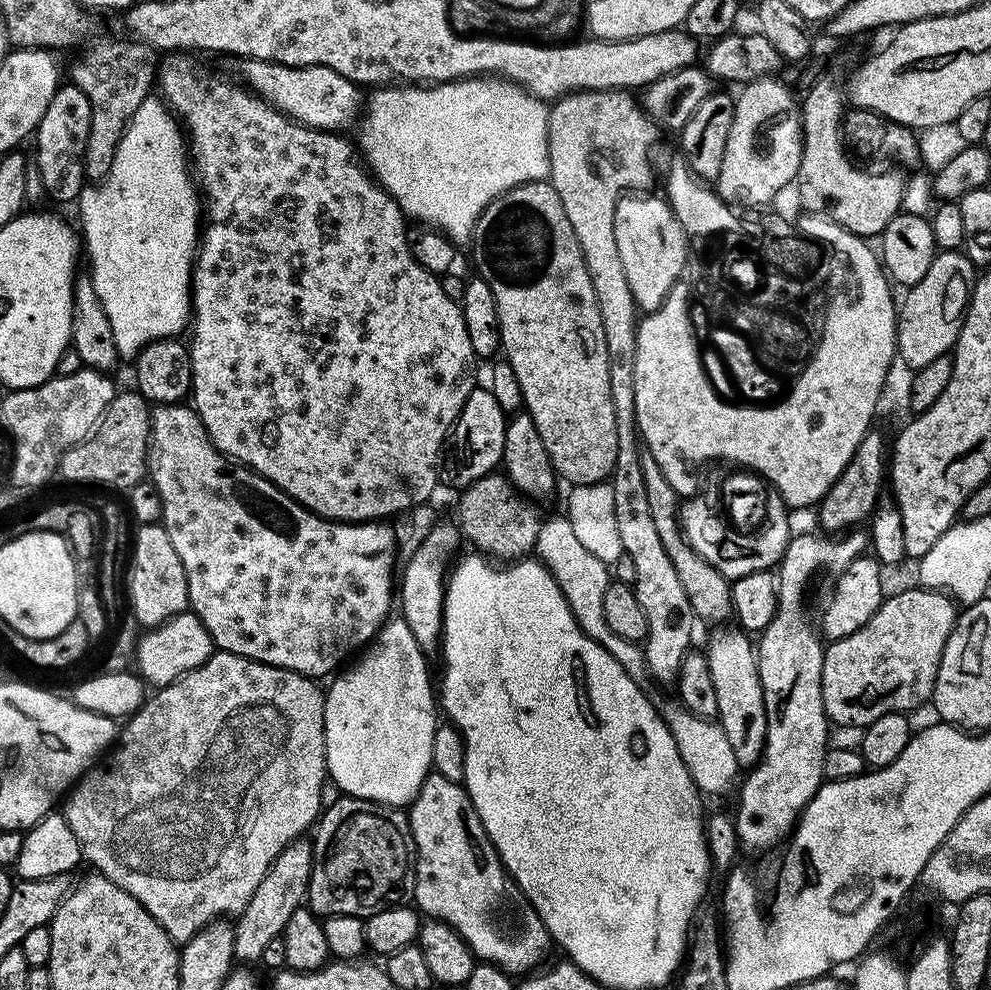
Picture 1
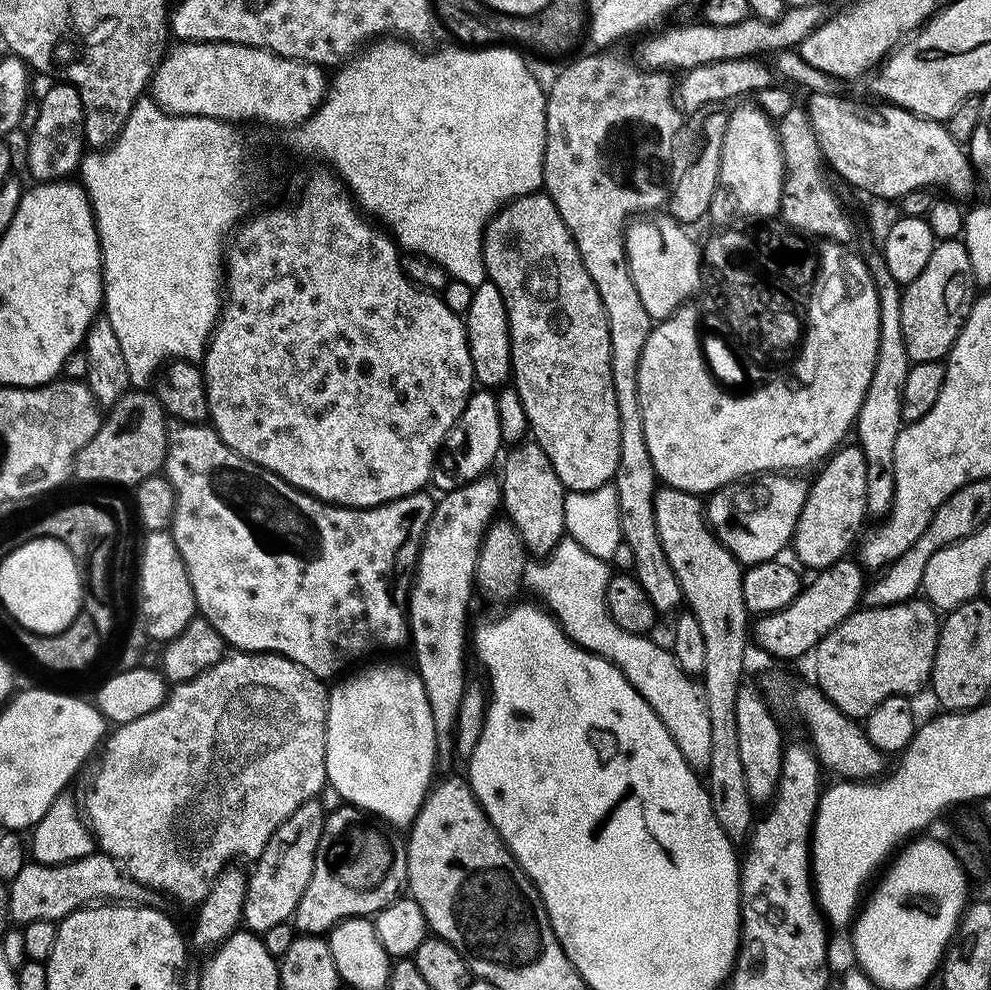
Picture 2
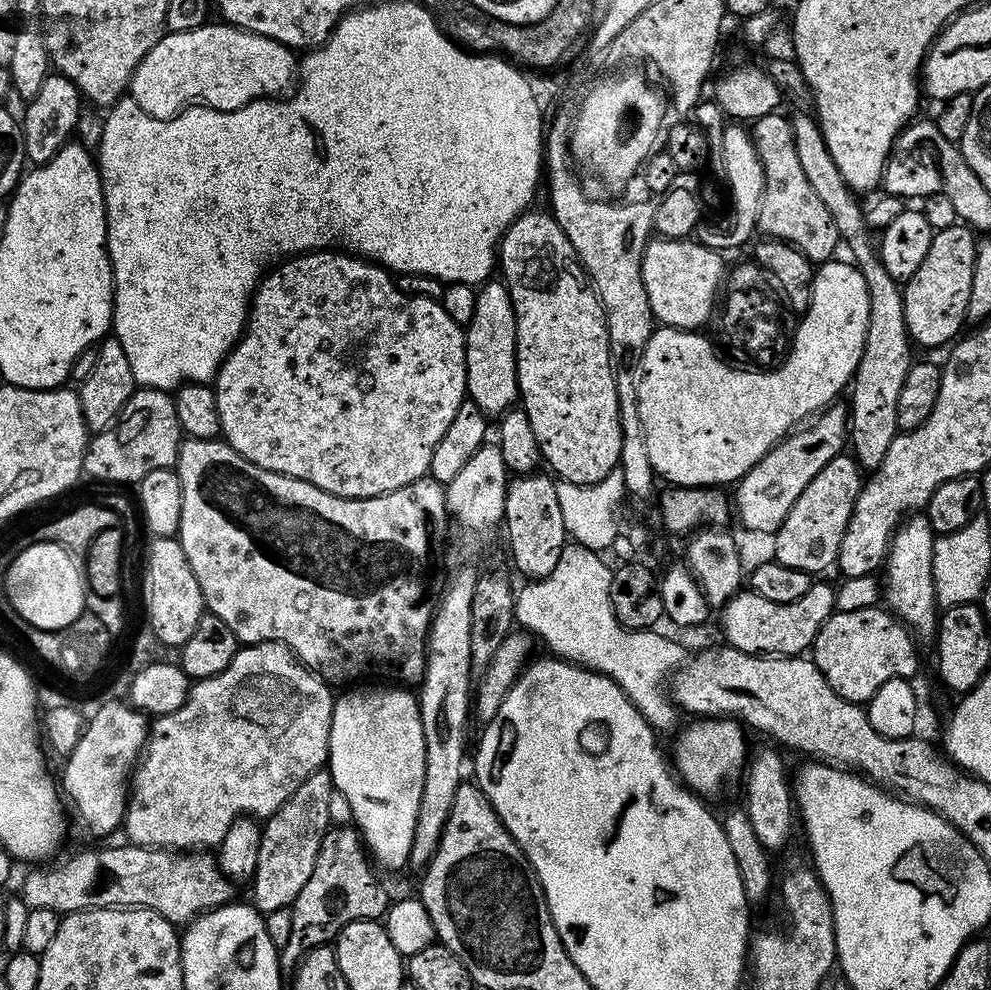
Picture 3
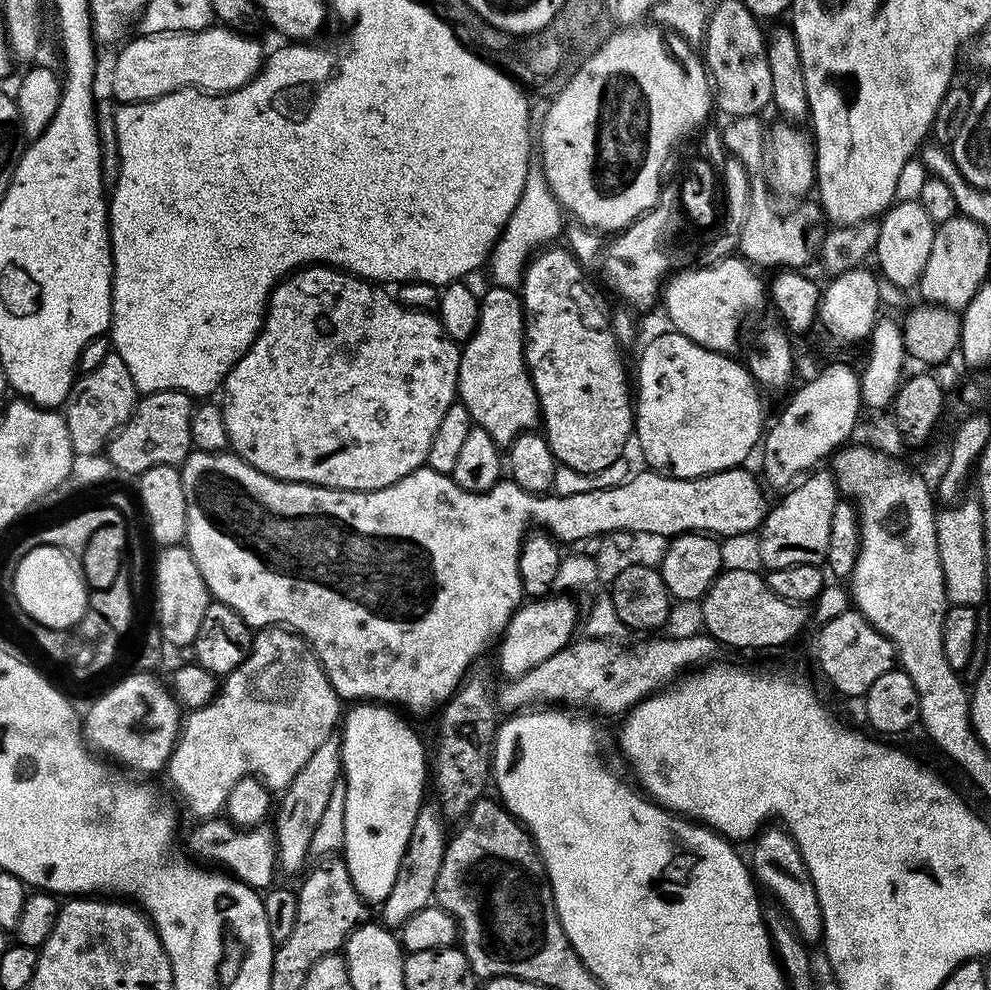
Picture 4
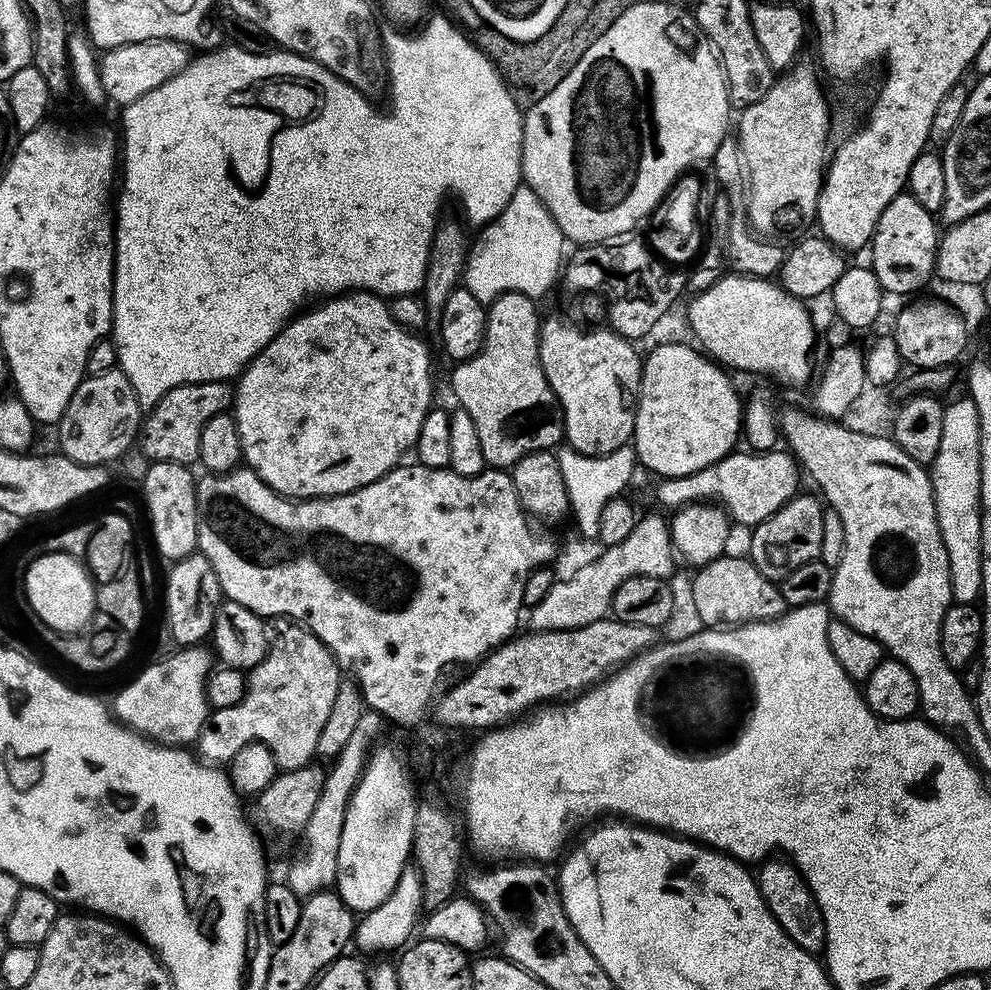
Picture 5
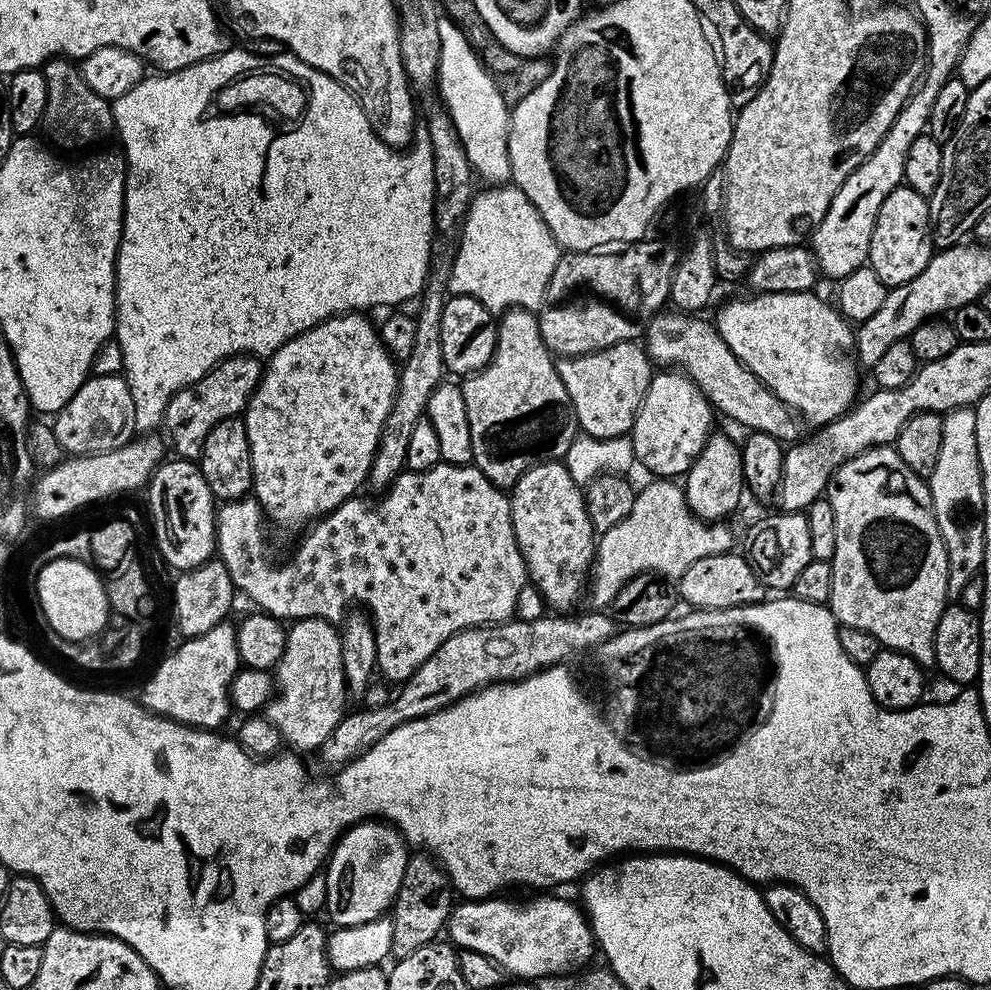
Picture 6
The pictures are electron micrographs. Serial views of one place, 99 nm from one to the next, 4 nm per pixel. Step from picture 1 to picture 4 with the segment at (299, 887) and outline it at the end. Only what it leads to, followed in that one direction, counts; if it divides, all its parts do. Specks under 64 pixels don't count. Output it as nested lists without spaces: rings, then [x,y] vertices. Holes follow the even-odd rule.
[[[339,735],[328,736],[326,742],[322,742],[322,746],[314,750],[314,755],[308,759],[306,766],[302,766],[302,770],[294,774],[294,782],[290,782],[290,786],[283,789],[281,796],[284,797],[281,800],[279,797],[278,807],[274,812],[274,818],[276,816],[274,831],[276,833],[276,863],[281,873],[300,871],[303,873],[309,863],[309,848],[311,838],[314,837],[314,830],[317,829],[318,822],[321,821],[322,814],[329,805],[334,784],[342,780],[340,741]]]

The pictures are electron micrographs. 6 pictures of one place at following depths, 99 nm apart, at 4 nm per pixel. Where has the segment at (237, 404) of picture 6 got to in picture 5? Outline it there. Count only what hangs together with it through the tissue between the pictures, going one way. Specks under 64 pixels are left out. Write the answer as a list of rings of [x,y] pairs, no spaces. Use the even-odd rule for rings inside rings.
[[[225,381],[198,382],[174,386],[143,417],[138,433],[138,448],[149,461],[173,460],[176,464],[195,465],[199,461],[198,438],[202,438],[202,426],[214,418],[214,414],[229,411],[234,404],[234,392]]]

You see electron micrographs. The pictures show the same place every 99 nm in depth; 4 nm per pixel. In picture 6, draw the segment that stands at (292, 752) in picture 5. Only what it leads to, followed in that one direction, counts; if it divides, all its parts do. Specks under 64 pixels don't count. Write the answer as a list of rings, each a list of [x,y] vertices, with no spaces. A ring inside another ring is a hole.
[[[311,616],[305,620],[295,621],[287,629],[286,650],[282,652],[282,658],[276,663],[274,669],[274,695],[272,701],[267,704],[266,715],[268,721],[280,732],[281,741],[288,744],[289,749],[297,753],[315,753],[330,738],[332,731],[340,725],[340,721],[346,715],[344,703],[349,703],[350,697],[346,678],[342,668],[342,642],[337,625],[331,620],[319,620]]]

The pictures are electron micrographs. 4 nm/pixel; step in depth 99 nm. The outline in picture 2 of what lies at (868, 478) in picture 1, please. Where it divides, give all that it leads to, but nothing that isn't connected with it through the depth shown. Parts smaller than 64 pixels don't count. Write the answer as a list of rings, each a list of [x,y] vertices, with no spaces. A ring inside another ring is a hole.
[[[848,442],[837,448],[827,460],[823,461],[822,467],[815,473],[815,475],[817,474],[816,481],[811,481],[811,483],[808,484],[808,497],[802,506],[802,514],[798,514],[798,526],[794,530],[794,534],[792,535],[792,543],[790,545],[791,551],[796,551],[797,558],[800,559],[806,567],[813,568],[813,570],[828,568],[834,562],[845,559],[845,557],[849,555],[848,547],[850,547],[852,543],[854,543],[853,545],[857,543],[856,535],[859,534],[860,527],[862,527],[864,524],[864,518],[866,519],[866,517],[869,515],[866,496],[866,472],[866,455],[863,454],[863,450],[855,443]]]

